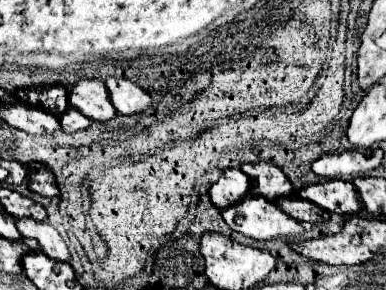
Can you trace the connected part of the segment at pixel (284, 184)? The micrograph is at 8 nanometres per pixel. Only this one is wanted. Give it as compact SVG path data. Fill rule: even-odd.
M266 162L242 164L240 170L250 178L252 196L264 196L270 202L278 202L280 198L290 198L294 192L286 174L274 164Z

